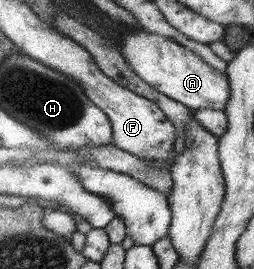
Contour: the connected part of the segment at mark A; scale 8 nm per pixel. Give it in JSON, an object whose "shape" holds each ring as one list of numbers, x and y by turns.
{"shape":[[138,28,136,32,124,38,119,50,128,68,160,94,191,111,200,108,224,110,230,95,226,75,208,66,196,53,176,43,174,39]]}

